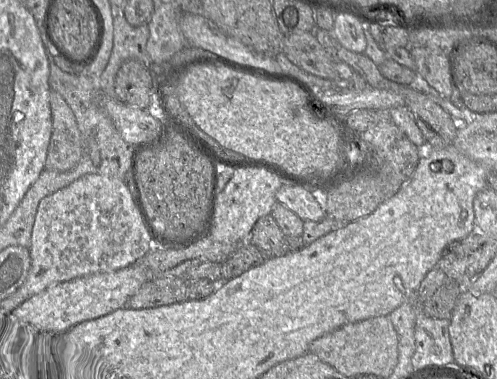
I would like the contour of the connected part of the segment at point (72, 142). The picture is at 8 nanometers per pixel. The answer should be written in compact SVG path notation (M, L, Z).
M50 90L49 103L52 133L44 169L67 171L76 166L83 155L83 138L75 115L64 98Z

